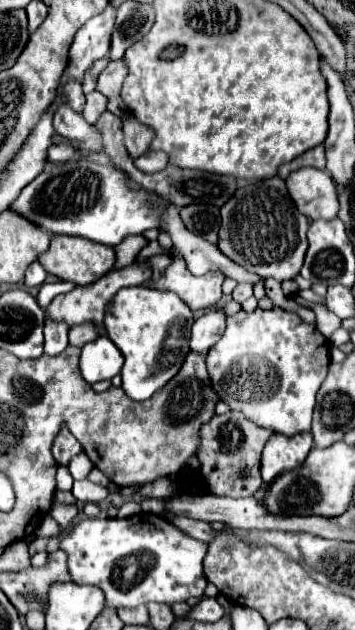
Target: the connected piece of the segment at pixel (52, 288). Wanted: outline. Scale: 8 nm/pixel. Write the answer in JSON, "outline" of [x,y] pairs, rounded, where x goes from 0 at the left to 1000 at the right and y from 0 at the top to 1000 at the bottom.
{"outline":[[[161,446],[155,449],[127,449],[115,454],[101,470],[104,481],[121,490],[130,490],[141,479],[166,467],[183,467],[200,462],[211,451],[189,446]]]}

